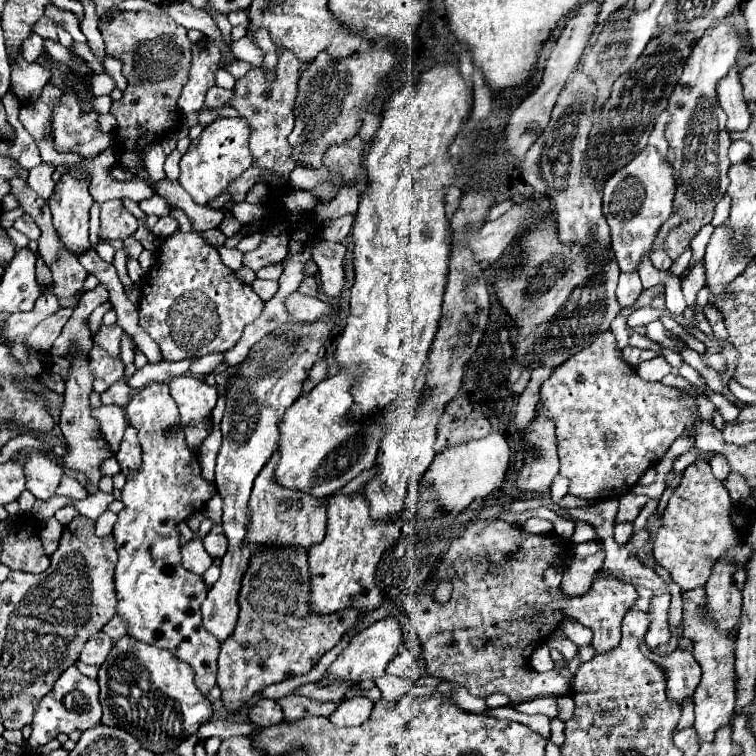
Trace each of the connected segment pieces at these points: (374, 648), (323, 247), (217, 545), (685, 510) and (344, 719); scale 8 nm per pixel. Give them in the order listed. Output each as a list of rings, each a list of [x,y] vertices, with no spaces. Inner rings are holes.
[[[385,617],[377,623],[373,623],[371,627],[363,629],[351,643],[349,647],[331,663],[331,667],[327,669],[327,679],[337,681],[351,681],[351,683],[359,683],[365,679],[379,679],[381,675],[385,675],[385,667],[387,663],[399,653],[399,647],[403,645],[403,631],[401,631],[401,623],[397,617]]]
[[[317,241],[312,249],[312,260],[319,270],[321,289],[329,297],[341,297],[345,289],[343,277],[343,259],[347,247],[343,243],[333,241]]]
[[[213,525],[213,529],[203,537],[203,545],[213,559],[221,559],[227,551],[227,539],[223,529],[219,525]]]
[[[696,461],[683,473],[681,485],[669,499],[663,513],[663,527],[655,539],[655,559],[669,571],[671,579],[683,589],[703,587],[711,575],[713,565],[735,545],[743,541],[735,523],[731,521],[737,513],[729,491],[717,480],[708,461]]]
[[[353,697],[341,703],[341,707],[329,717],[337,727],[341,725],[361,725],[369,719],[373,711],[373,701],[367,697]]]

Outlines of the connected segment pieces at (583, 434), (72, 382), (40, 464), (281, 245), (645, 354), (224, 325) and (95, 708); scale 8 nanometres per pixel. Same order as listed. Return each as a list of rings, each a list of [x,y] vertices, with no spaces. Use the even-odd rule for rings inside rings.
[[[605,331],[591,343],[591,347],[555,367],[551,377],[541,385],[539,395],[545,403],[545,415],[553,417],[557,427],[559,475],[569,479],[569,495],[587,501],[611,499],[627,493],[653,463],[659,463],[669,445],[681,437],[685,429],[693,431],[691,411],[677,403],[677,391],[657,381],[645,381],[629,369],[629,365],[615,353],[615,335],[611,331]]]
[[[77,355],[75,361],[71,363],[71,371],[69,371],[69,377],[65,381],[65,395],[63,395],[65,397],[65,405],[61,409],[59,427],[61,427],[63,437],[67,441],[67,455],[63,457],[63,465],[65,465],[65,469],[83,473],[87,477],[87,483],[85,483],[87,495],[97,493],[97,485],[99,485],[99,481],[103,477],[101,463],[105,459],[115,457],[115,453],[111,449],[107,449],[105,439],[97,431],[97,421],[93,421],[93,417],[91,417],[91,409],[89,409],[91,385],[93,385],[93,375],[91,375],[91,369],[89,369],[89,361]]]
[[[31,453],[25,459],[25,475],[27,475],[27,489],[41,501],[47,501],[55,495],[57,485],[63,477],[63,469],[53,463],[51,459],[43,457],[41,453]]]
[[[267,233],[263,243],[259,245],[259,249],[245,253],[243,265],[251,267],[253,271],[259,271],[261,267],[267,267],[271,263],[281,263],[289,251],[289,239],[291,239],[291,233],[283,233],[283,235]]]
[[[627,345],[621,353],[623,353],[623,359],[625,359],[627,363],[631,363],[631,365],[637,365],[637,363],[641,363],[641,361],[653,359],[653,357],[657,355],[657,353],[653,353],[653,351],[641,351],[641,349],[631,347],[631,345]]]
[[[197,231],[169,235],[157,249],[157,263],[149,271],[149,277],[141,285],[139,301],[139,325],[159,343],[163,359],[179,361],[185,357],[203,357],[207,353],[229,351],[243,335],[243,329],[253,323],[263,311],[263,299],[237,279],[235,271],[223,265],[217,249],[207,245]]]
[[[71,665],[65,673],[59,675],[55,681],[55,687],[41,699],[39,709],[33,717],[33,733],[27,739],[27,745],[31,749],[37,749],[51,739],[55,739],[59,733],[71,733],[71,731],[85,731],[101,721],[101,703],[99,703],[99,685],[95,679],[83,675],[75,665]]]

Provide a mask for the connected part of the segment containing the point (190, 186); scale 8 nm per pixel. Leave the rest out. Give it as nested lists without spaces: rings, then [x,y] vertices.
[[[221,117],[207,125],[203,133],[191,141],[189,151],[181,159],[181,187],[193,197],[193,201],[201,207],[207,207],[213,199],[217,199],[225,189],[251,167],[253,157],[247,147],[249,125],[245,119],[229,119]]]

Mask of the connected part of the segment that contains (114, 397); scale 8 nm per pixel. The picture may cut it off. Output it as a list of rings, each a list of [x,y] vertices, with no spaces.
[[[131,363],[129,367],[125,367],[125,375],[119,379],[119,381],[115,381],[107,391],[103,391],[101,393],[101,401],[105,403],[105,405],[111,405],[111,403],[115,403],[115,405],[121,405],[121,407],[125,407],[127,403],[129,403],[129,397],[131,397],[131,389],[129,389],[129,385],[127,385],[127,381],[129,381],[129,377],[135,373],[137,369],[135,369],[135,365]]]

